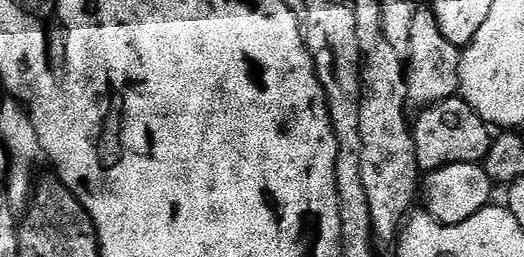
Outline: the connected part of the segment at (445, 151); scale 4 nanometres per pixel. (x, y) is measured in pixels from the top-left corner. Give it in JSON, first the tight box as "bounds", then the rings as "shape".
{"bounds":[413,98,493,173],"shape":[[[462,98],[443,100],[439,104],[424,107],[419,117],[413,120],[413,135],[417,162],[424,173],[431,173],[447,164],[479,164],[489,154],[493,132]]]}

